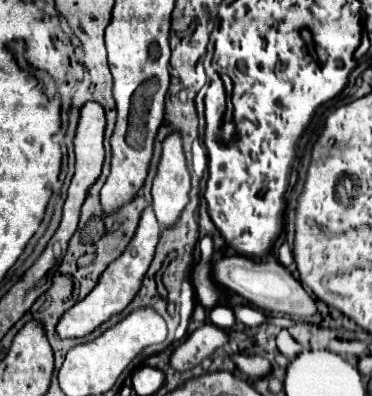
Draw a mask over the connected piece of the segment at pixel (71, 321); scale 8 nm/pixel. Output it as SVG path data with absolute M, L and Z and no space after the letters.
M148 207L142 213L138 231L136 231L132 243L128 245L128 249L122 253L120 261L114 261L102 273L102 277L100 277L98 285L92 289L92 293L86 299L82 299L80 303L76 303L72 309L68 309L68 313L64 313L64 317L58 321L56 333L60 335L60 339L84 337L84 335L92 333L94 329L98 329L102 323L106 323L112 315L118 315L128 307L128 303L138 293L138 289L142 285L142 279L144 279L144 275L146 275L146 271L150 267L150 261L154 257L154 249L156 249L158 239L160 239L160 225L156 221L156 215L154 215L152 207Z

